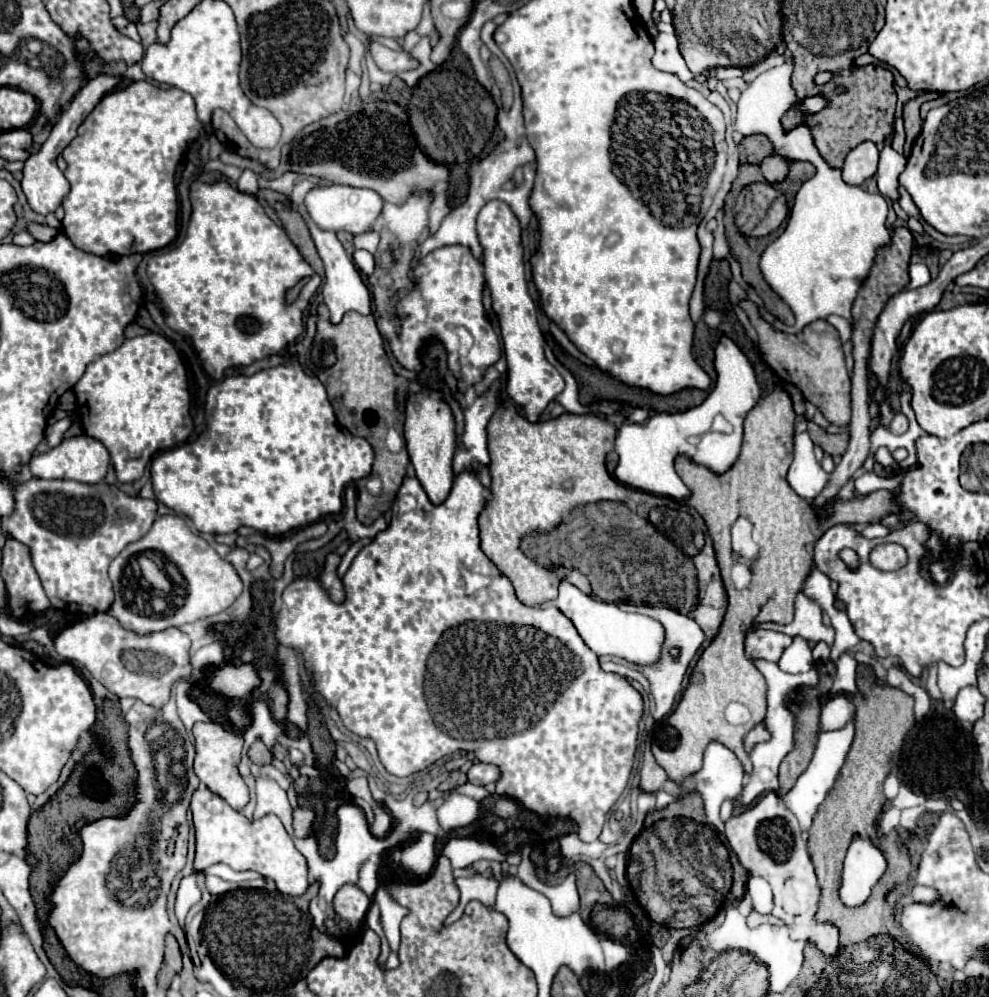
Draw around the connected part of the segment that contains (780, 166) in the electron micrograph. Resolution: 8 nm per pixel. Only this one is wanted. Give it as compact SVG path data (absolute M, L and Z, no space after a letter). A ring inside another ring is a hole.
M773 155L773 157L765 157L761 163L761 173L769 183L781 183L787 173L789 173L789 159L781 157L781 155Z

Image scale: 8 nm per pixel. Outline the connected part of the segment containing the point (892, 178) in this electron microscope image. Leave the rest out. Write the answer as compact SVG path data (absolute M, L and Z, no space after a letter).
M885 143L881 149L881 161L879 161L879 171L877 171L877 183L879 191L883 197L897 199L897 187L899 187L899 175L905 169L905 157L899 155L891 143Z

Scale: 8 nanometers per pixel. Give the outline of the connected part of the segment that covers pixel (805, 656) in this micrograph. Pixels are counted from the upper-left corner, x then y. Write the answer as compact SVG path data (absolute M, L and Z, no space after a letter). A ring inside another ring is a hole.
M795 637L793 643L785 649L783 657L779 659L779 667L787 673L803 673L815 665L811 657L811 647L801 637Z

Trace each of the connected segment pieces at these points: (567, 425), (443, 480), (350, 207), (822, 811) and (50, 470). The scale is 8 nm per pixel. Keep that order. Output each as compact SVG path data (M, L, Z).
M503 403L495 411L487 431L493 499L485 505L479 517L481 549L495 567L509 577L519 601L525 605L539 605L555 599L559 581L567 577L573 585L579 585L581 573L565 567L545 569L525 557L519 545L525 533L549 533L549 529L557 529L565 513L575 505L621 501L643 519L649 517L653 507L661 505L661 497L625 487L607 473L605 457L615 445L617 429L597 415L563 413L557 419L531 423L521 417L511 403Z
M439 393L429 395L411 395L405 407L405 441L411 465L419 483L423 485L429 501L433 505L441 505L445 497L449 497L449 489L453 487L453 453L457 449L455 441L455 421L447 403L443 403Z
M321 185L307 193L305 207L309 211L309 217L315 221L319 229L333 231L333 233L349 231L353 235L359 235L373 229L377 217L381 215L383 199L373 189L357 189L347 185Z
M871 685L867 689L859 689L851 697L855 705L855 739L851 745L851 751L845 759L845 765L819 807L811 831L809 831L809 855L815 865L815 873L821 885L821 901L819 901L819 911L817 911L817 921L831 921L839 927L841 931L841 945L855 945L859 941L867 941L869 937L877 933L887 933L885 919L883 919L883 905L885 905L885 895L889 889L895 885L903 883L909 873L911 873L911 859L903 857L903 853L909 853L905 849L905 841L909 837L907 831L899 829L899 833L891 833L883 841L877 841L877 847L885 853L885 859L889 861L889 871L885 871L885 877L877 881L873 887L873 893L865 905L859 905L857 909L849 909L841 905L839 899L839 885L841 885L841 865L845 859L845 849L849 849L849 841L853 837L867 837L875 839L877 835L877 819L883 811L885 805L885 795L883 795L883 781L891 773L891 757L895 751L901 749L903 739L907 731L915 725L915 715L913 715L913 697L907 693L895 689L895 687L879 687Z
M79 435L71 439L63 439L57 447L53 447L47 453L39 453L31 459L29 463L31 473L39 479L73 479L79 483L99 483L105 479L107 467L109 467L109 451L105 449L103 443L99 443L93 437Z

